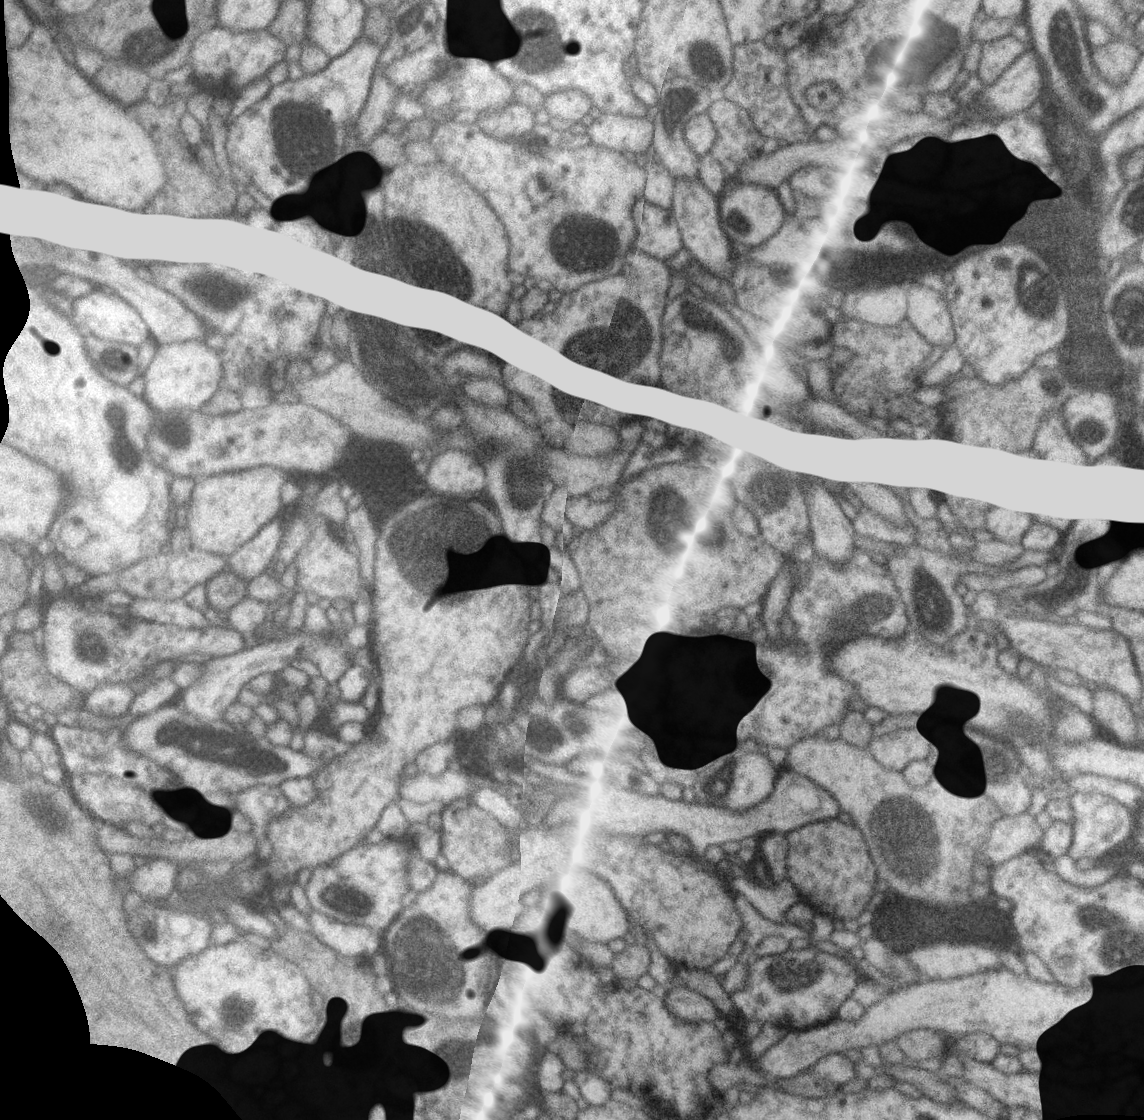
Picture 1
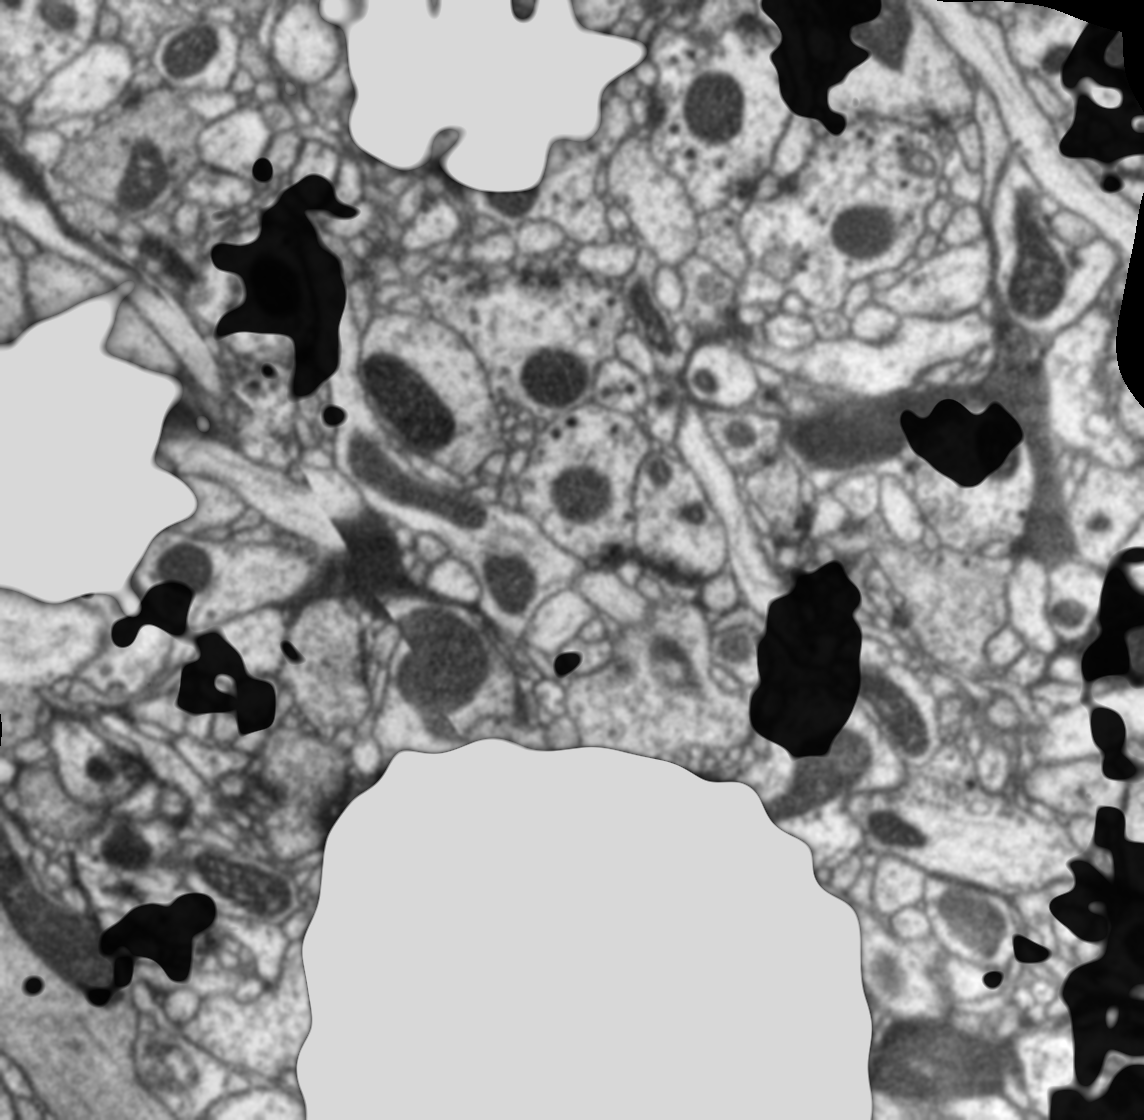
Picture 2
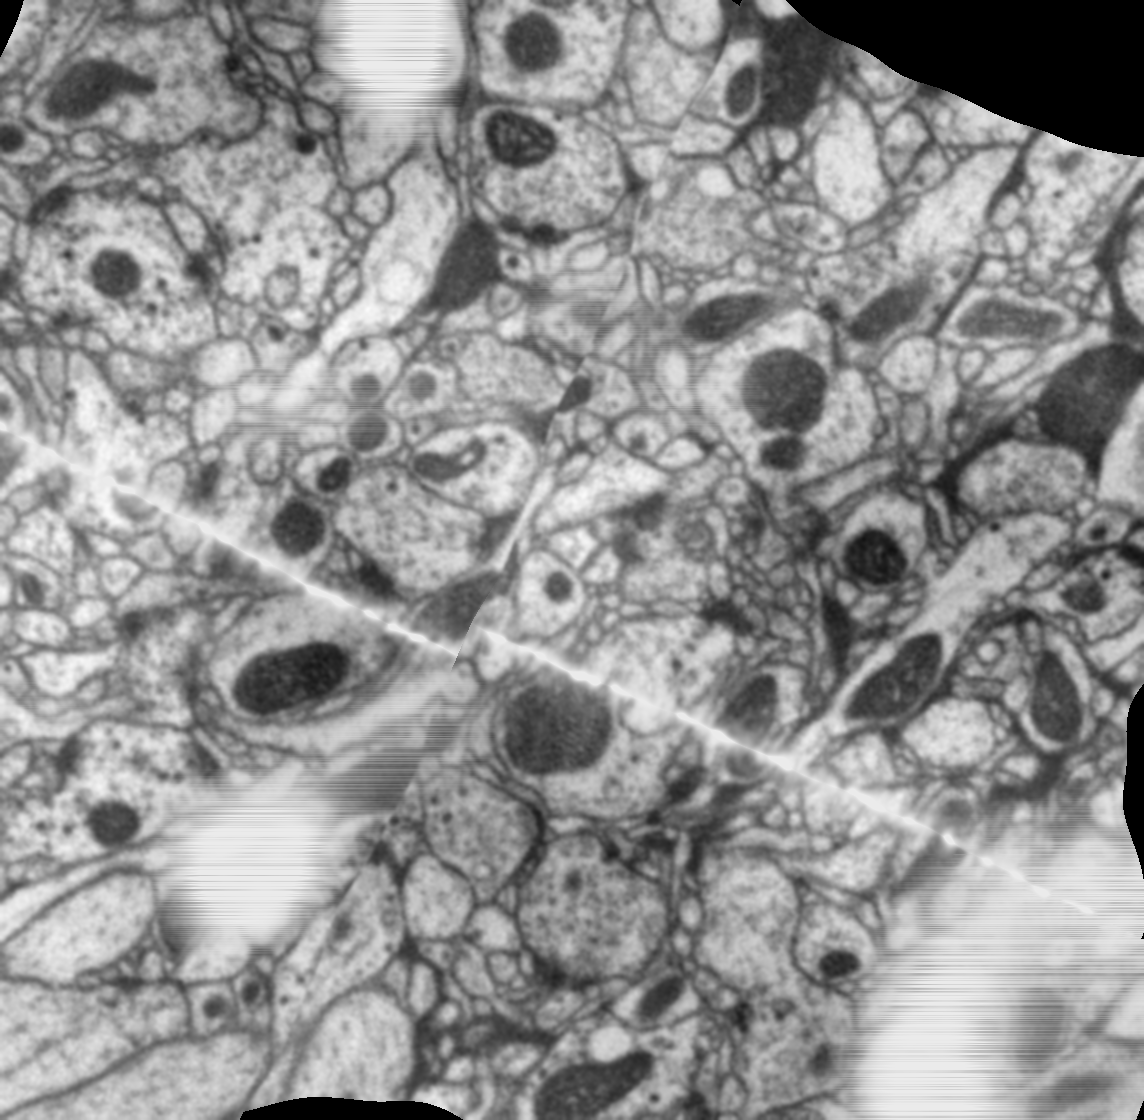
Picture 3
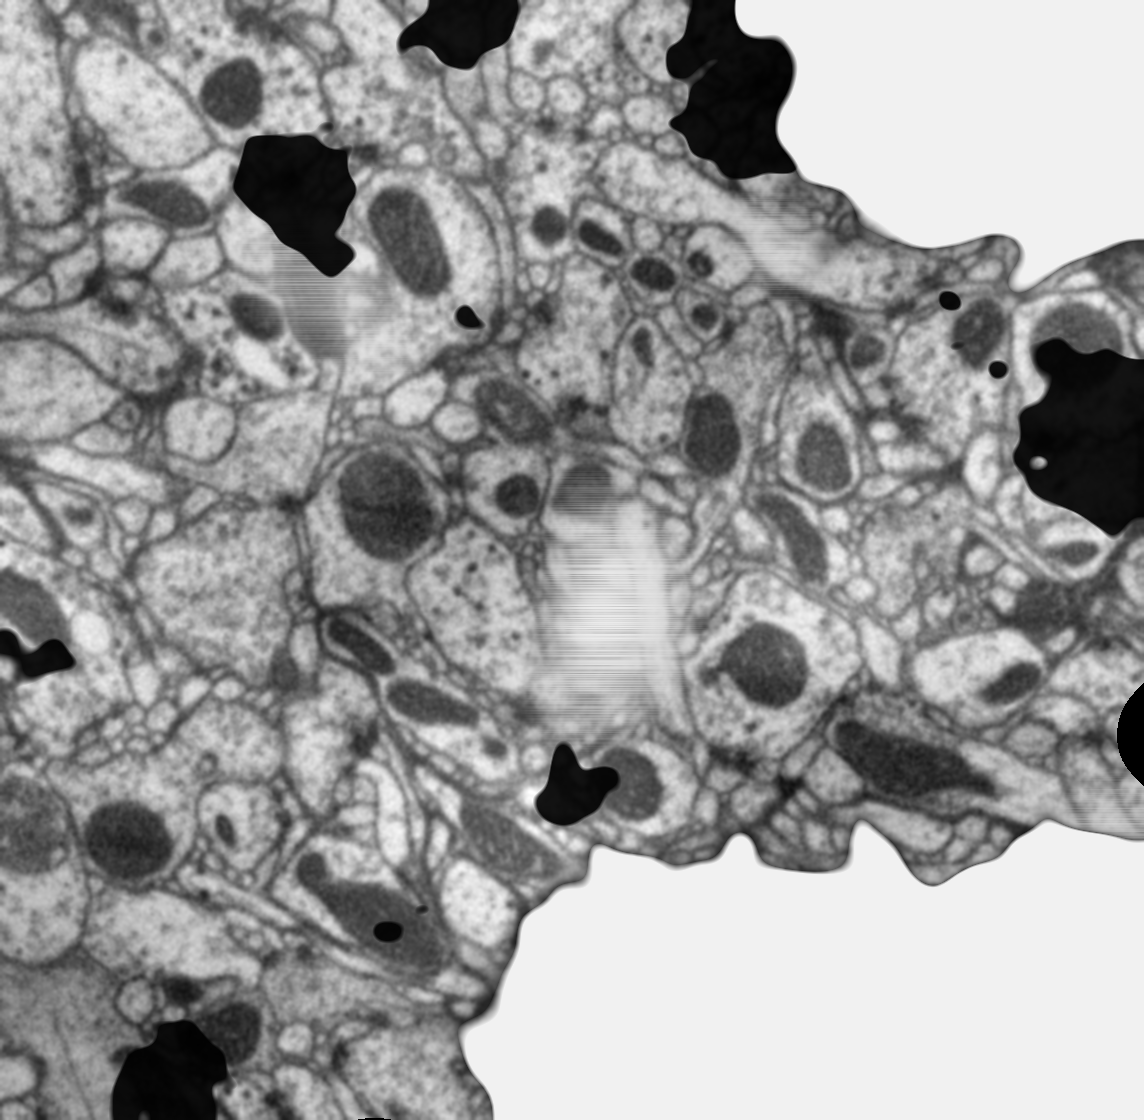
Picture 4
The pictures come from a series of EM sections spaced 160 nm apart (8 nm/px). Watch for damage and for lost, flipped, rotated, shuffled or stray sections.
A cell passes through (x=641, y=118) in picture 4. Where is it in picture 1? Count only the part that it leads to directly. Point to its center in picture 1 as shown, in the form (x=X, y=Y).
(x=616, y=133)

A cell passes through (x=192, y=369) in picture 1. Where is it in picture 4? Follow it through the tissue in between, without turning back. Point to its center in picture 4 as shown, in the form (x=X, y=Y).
(x=183, y=263)

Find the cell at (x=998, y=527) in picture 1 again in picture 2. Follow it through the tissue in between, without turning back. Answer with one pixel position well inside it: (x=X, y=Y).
(x=1005, y=648)

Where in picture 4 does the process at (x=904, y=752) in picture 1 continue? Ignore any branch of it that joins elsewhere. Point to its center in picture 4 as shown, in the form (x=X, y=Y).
(x=832, y=780)

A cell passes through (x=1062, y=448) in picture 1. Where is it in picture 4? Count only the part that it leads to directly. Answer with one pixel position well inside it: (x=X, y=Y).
(x=982, y=470)

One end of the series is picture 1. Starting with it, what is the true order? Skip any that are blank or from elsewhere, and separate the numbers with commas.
1, 2, 3, 4

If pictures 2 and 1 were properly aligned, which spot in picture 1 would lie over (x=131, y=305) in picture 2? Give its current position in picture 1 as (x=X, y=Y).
(x=136, y=126)

